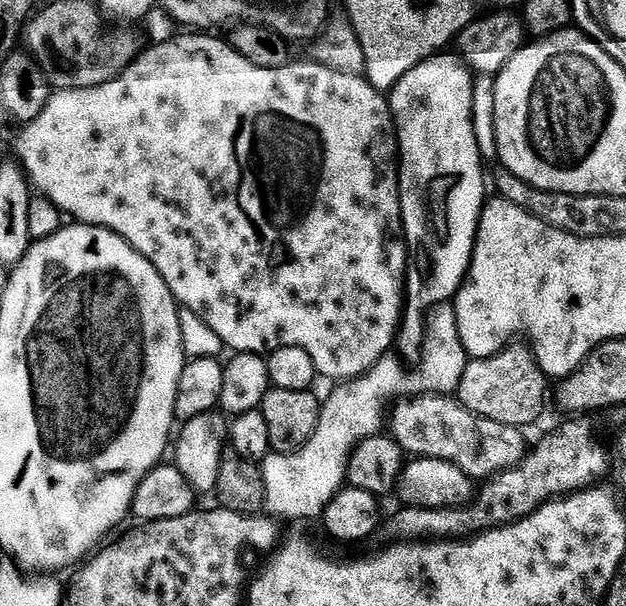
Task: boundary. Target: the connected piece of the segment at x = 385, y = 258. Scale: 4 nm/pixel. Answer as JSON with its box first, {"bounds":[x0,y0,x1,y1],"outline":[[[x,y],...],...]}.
{"bounds":[18,33,408,381],"outline":[[[181,33],[175,34],[166,42],[155,42],[146,52],[139,54],[134,62],[126,68],[122,74],[117,75],[112,81],[95,87],[75,86],[74,91],[62,91],[51,94],[50,100],[33,121],[33,126],[54,127],[54,139],[50,135],[22,135],[18,139],[18,155],[22,158],[21,170],[26,172],[27,180],[39,196],[45,196],[67,216],[75,215],[77,222],[91,227],[106,227],[116,232],[119,237],[126,240],[131,247],[136,248],[152,266],[160,273],[160,277],[168,285],[168,289],[174,292],[174,298],[183,308],[196,312],[200,318],[206,320],[208,326],[222,339],[223,344],[231,352],[257,352],[269,353],[281,347],[299,347],[304,349],[312,357],[319,376],[324,380],[349,381],[359,379],[365,371],[370,371],[387,358],[389,347],[393,348],[396,336],[400,330],[402,313],[406,301],[406,283],[408,276],[408,244],[402,229],[402,202],[398,196],[398,168],[400,166],[400,152],[398,150],[398,129],[394,126],[394,114],[390,111],[387,96],[377,91],[361,74],[352,75],[349,70],[337,71],[325,67],[324,64],[311,61],[297,63],[291,61],[280,69],[264,69],[252,61],[248,61],[237,49],[230,46],[225,38],[217,39],[214,33]]]}

